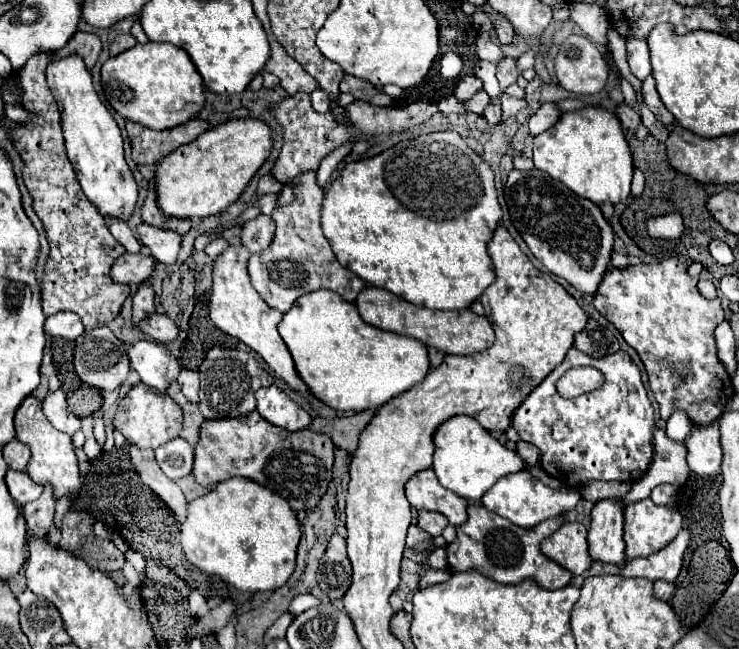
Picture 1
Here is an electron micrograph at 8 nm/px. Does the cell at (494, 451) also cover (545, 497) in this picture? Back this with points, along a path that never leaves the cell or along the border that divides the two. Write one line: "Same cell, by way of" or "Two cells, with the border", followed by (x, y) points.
Two cells, with the border (481, 502), (483, 495), (497, 481), (500, 481), (501, 477), (521, 471), (528, 471), (533, 477), (545, 482), (552, 489), (561, 489), (564, 486)

